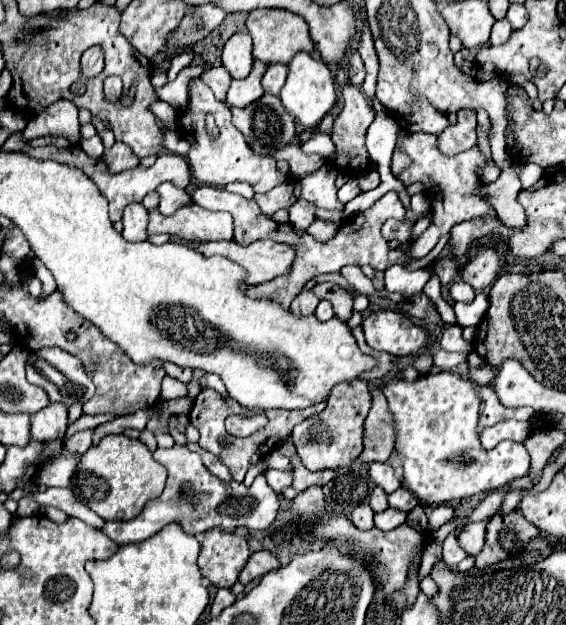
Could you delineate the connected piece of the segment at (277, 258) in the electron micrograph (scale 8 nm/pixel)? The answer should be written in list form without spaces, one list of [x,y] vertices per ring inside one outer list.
[[[256,240],[248,246],[230,242],[204,242],[198,244],[204,256],[224,256],[242,268],[246,268],[248,284],[262,284],[278,276],[288,276],[292,262],[296,260],[296,250],[288,244],[274,240]]]

